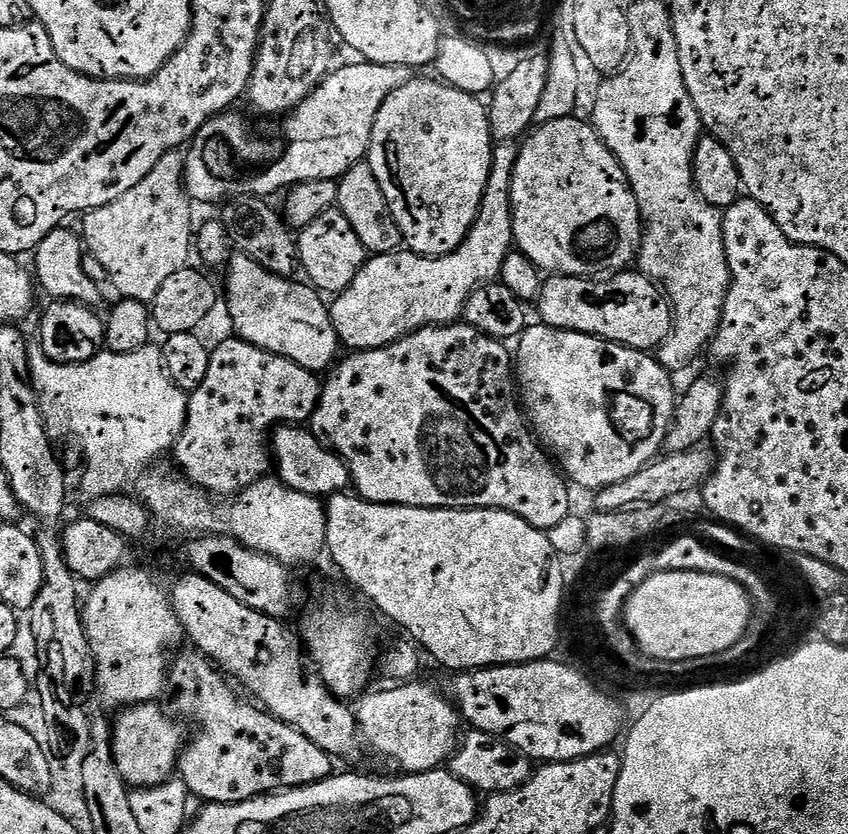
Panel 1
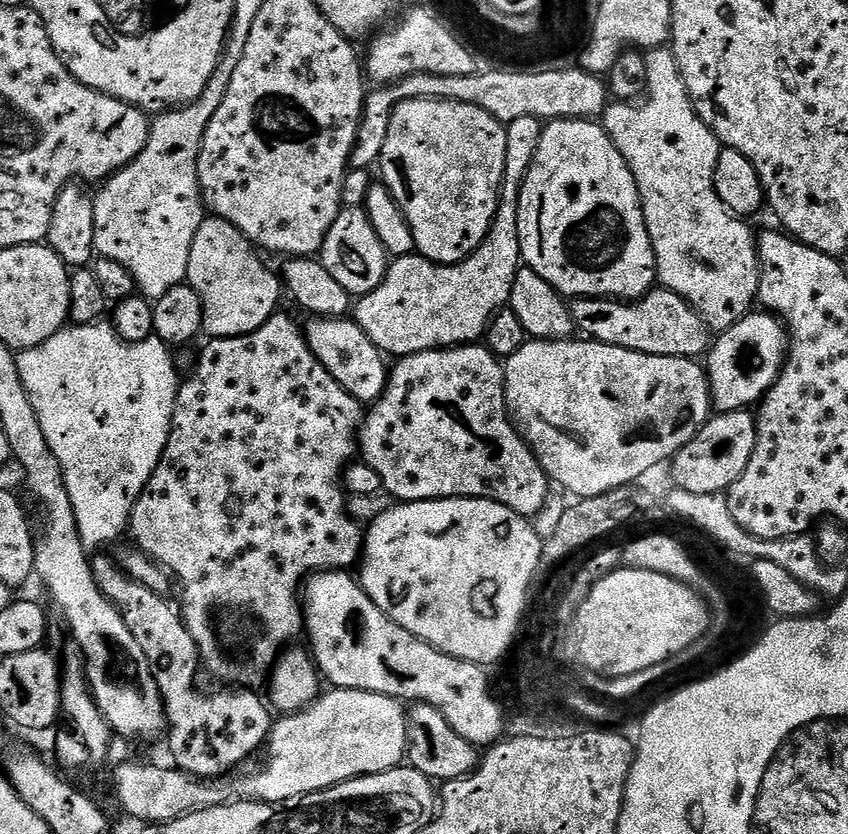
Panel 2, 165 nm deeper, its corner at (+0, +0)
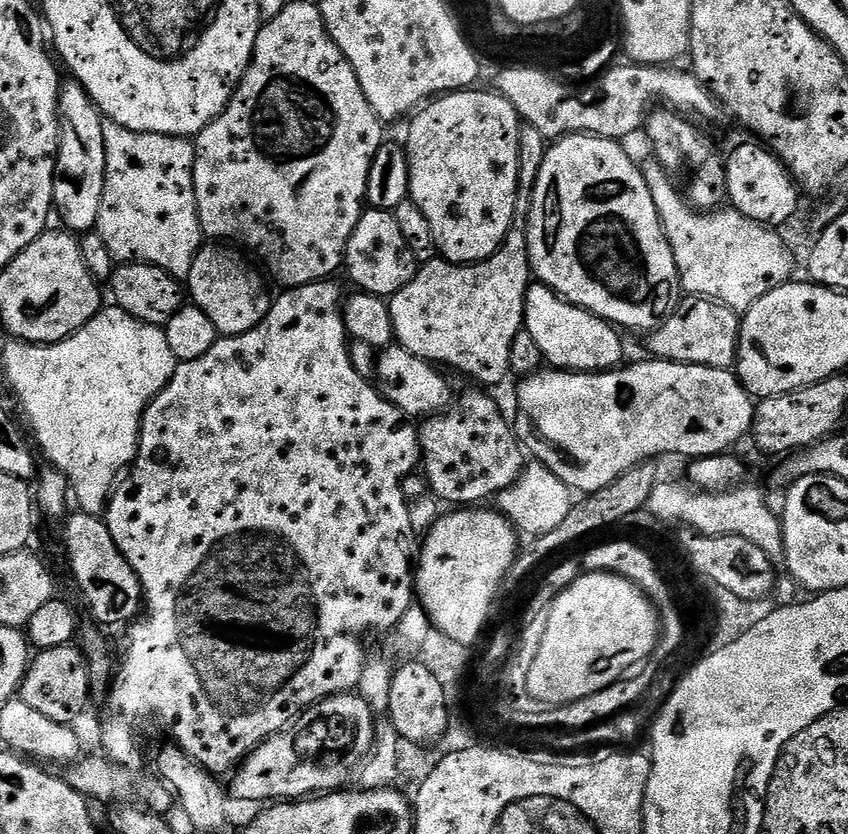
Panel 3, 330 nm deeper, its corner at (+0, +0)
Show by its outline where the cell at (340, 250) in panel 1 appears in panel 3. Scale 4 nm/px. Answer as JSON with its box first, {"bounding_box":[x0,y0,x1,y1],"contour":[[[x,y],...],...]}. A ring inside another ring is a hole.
{"bounding_box":[343,208,418,298],"contour":[[[373,208],[365,210],[358,226],[354,226],[354,234],[350,234],[350,242],[344,251],[343,267],[346,272],[348,268],[348,276],[359,291],[390,298],[416,277],[418,261],[410,246],[406,246],[406,238],[395,215],[391,211]]]}

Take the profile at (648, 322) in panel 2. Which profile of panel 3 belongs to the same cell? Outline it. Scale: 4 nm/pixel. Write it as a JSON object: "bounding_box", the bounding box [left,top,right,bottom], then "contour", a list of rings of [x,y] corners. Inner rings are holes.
{"bounding_box":[647,298,741,369],"contour":[[[699,298],[681,299],[672,317],[647,337],[648,348],[652,351],[649,353],[657,360],[731,369],[740,345],[740,322],[741,317],[725,304]]]}

